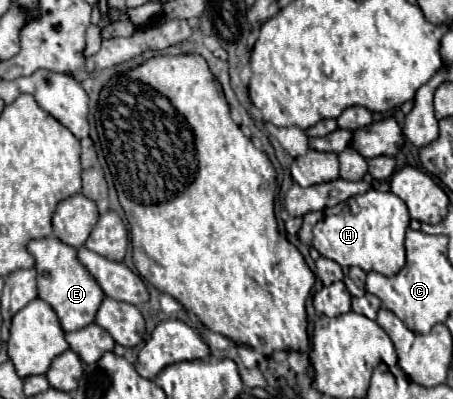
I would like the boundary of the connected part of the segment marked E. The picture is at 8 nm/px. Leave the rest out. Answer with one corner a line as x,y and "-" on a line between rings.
46,237
46,239
32,239
28,243
28,251
36,259
38,297
54,309
64,333
78,331
90,325
104,299
104,293
98,287
98,283
92,279
92,275
78,263
76,249
58,241
56,237

